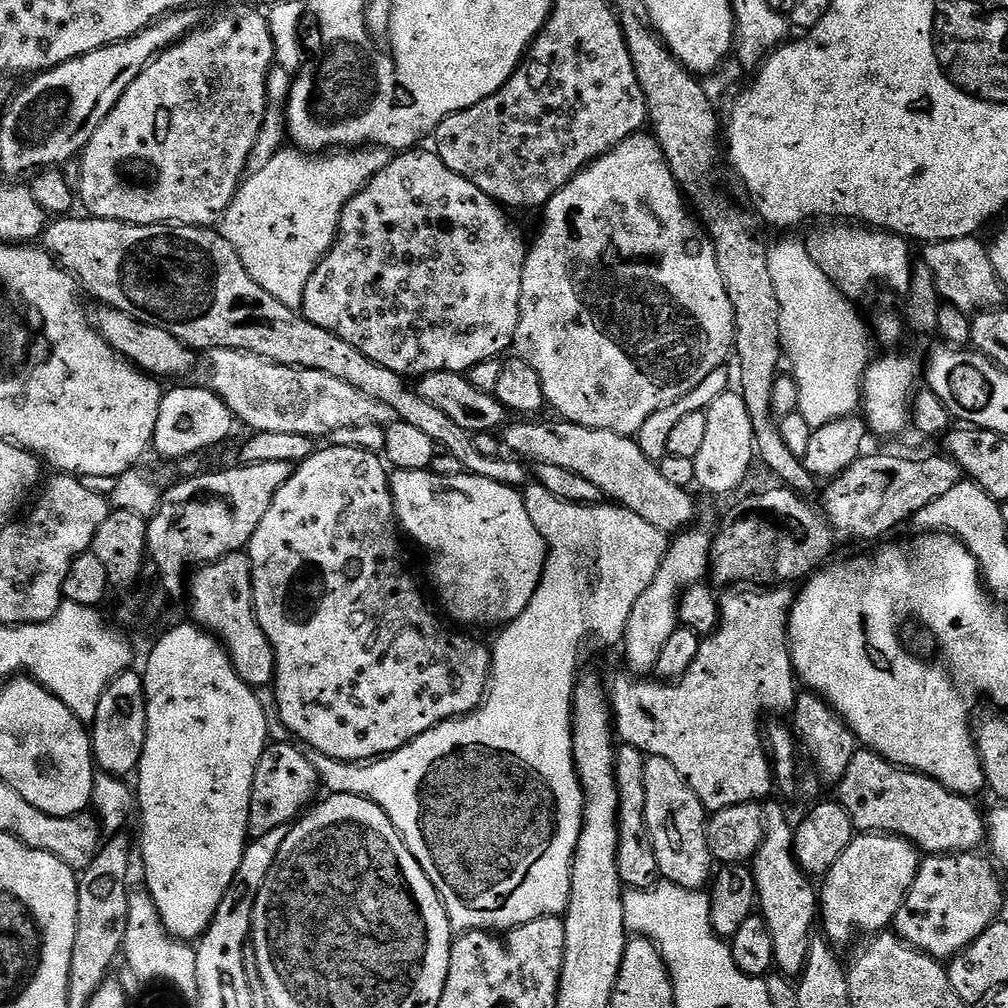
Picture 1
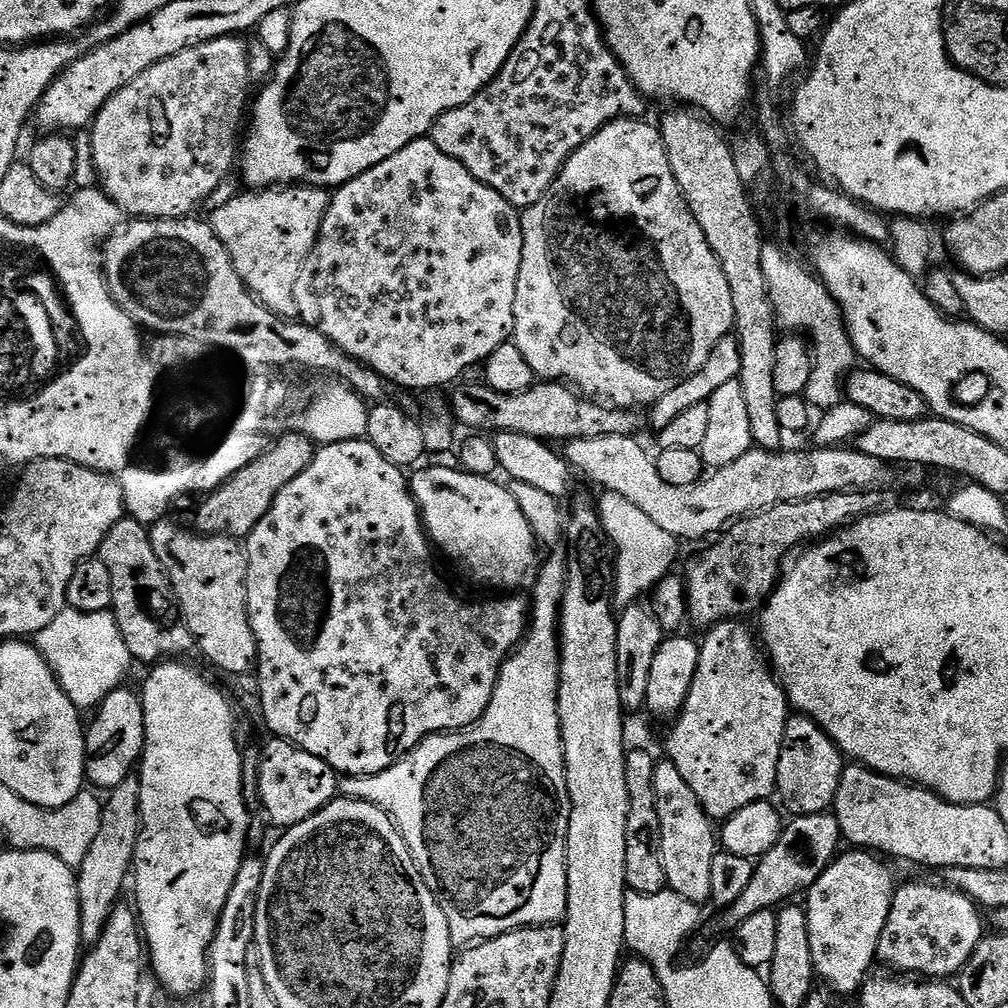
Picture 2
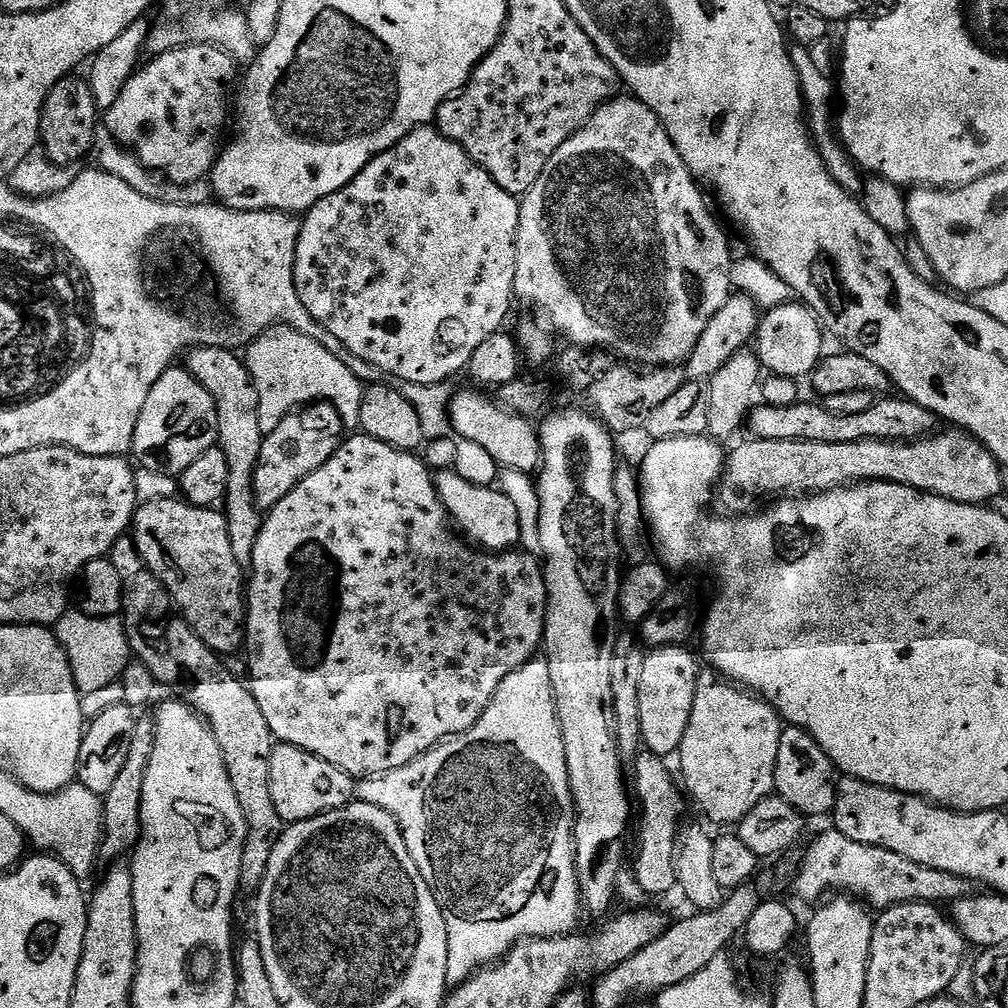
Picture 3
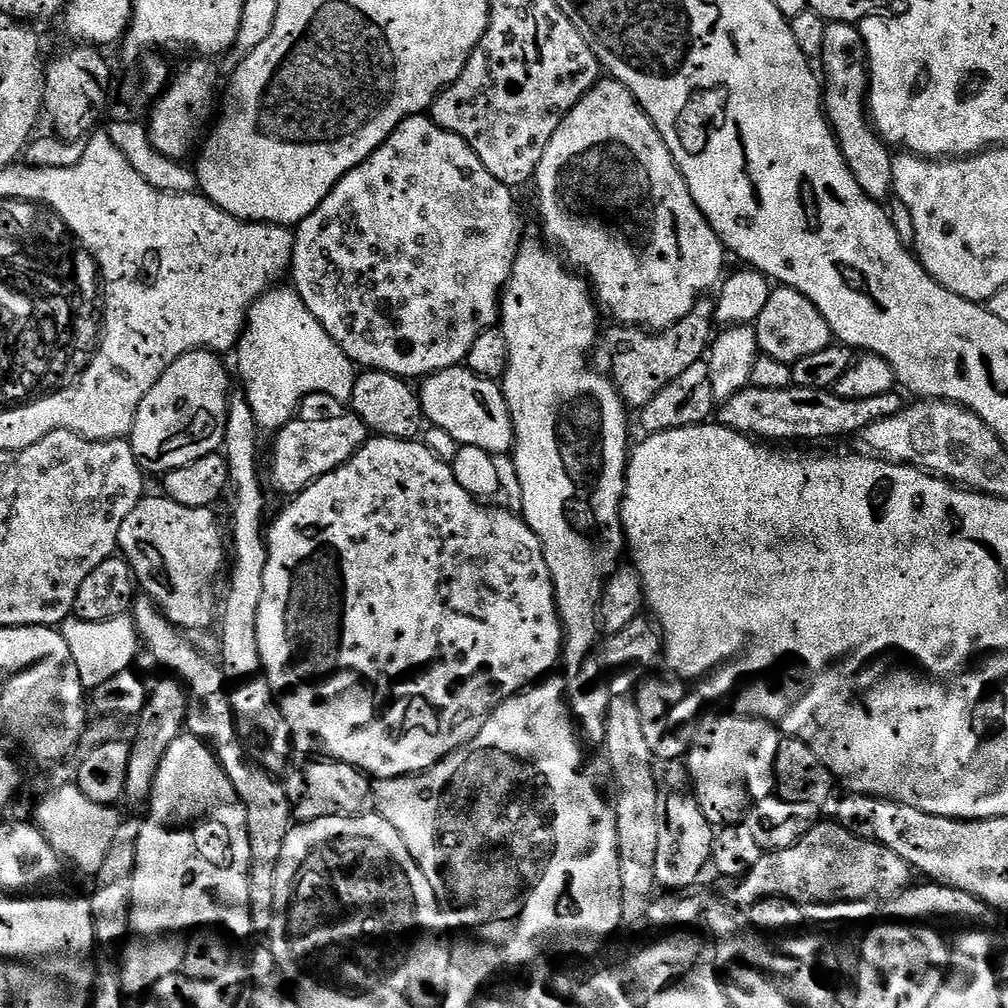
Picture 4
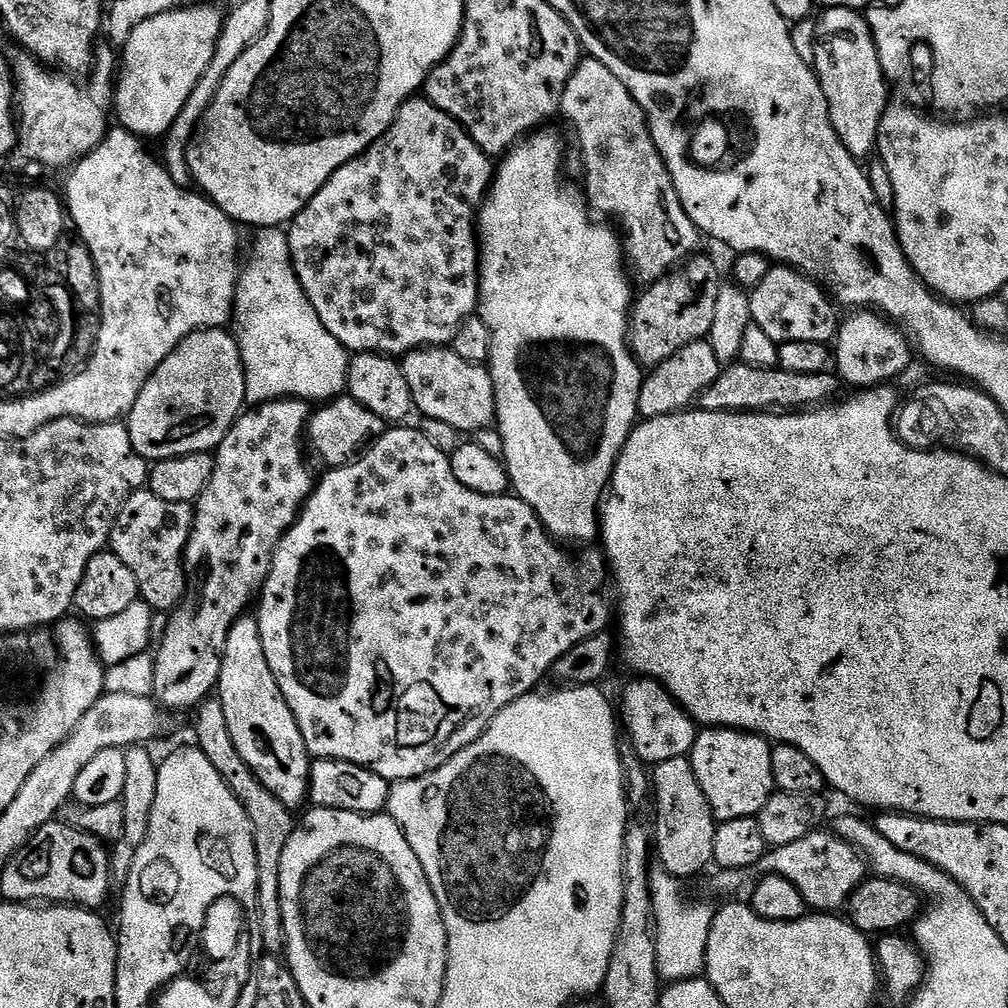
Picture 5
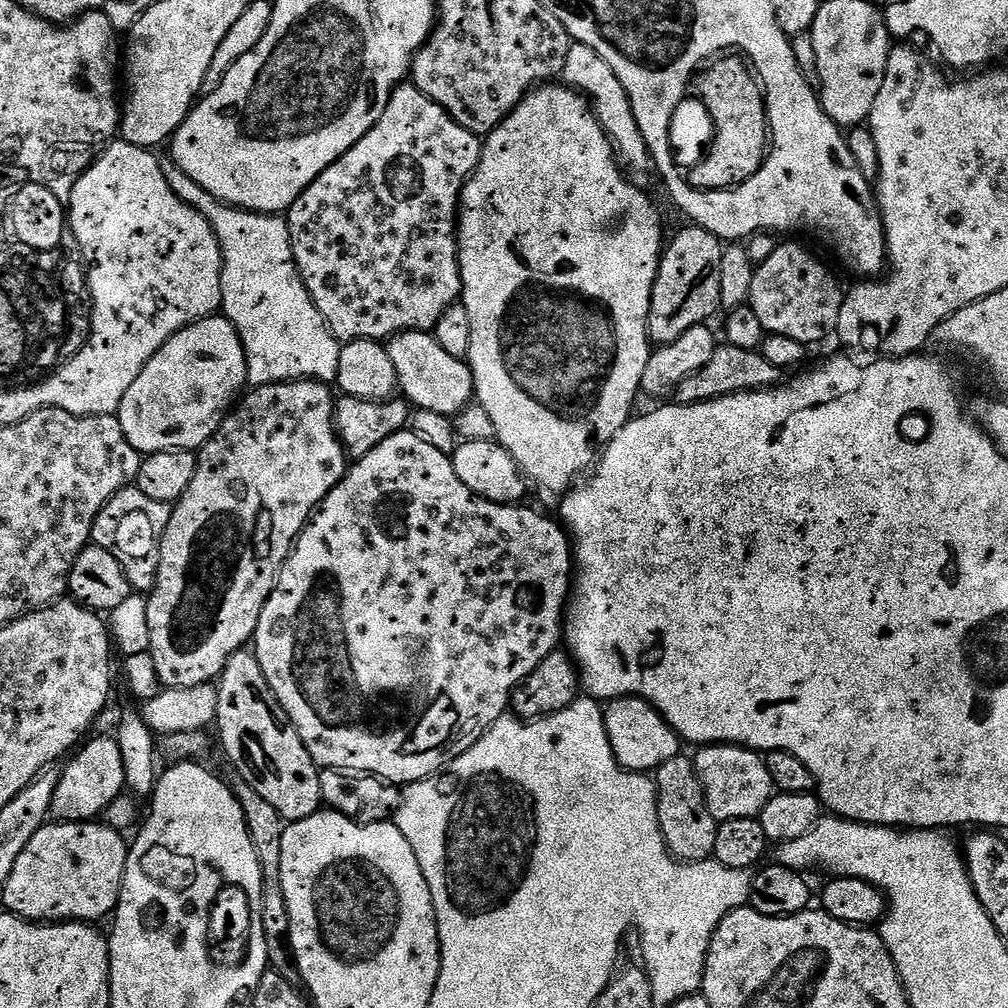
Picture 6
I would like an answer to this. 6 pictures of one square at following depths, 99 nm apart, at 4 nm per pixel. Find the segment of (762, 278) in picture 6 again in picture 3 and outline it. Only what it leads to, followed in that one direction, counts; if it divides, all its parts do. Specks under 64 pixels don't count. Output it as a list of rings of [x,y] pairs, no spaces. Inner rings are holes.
[[[803,302],[783,304],[778,308],[767,309],[763,313],[760,326],[754,339],[754,351],[760,357],[760,367],[773,376],[785,376],[799,381],[811,377],[825,355],[825,329],[816,313]]]

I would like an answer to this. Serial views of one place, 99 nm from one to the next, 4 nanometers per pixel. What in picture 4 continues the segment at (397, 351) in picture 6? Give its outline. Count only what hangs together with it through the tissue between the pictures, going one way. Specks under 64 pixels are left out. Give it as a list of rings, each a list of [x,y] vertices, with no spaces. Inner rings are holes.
[[[457,366],[423,377],[421,384],[424,385],[419,385],[418,388],[420,409],[424,411],[424,420],[431,427],[446,430],[446,434],[450,434],[450,438],[454,438],[460,446],[478,446],[478,450],[486,450],[489,454],[513,451],[516,435],[512,429],[512,419],[504,397],[504,389],[497,381],[476,376],[466,366]]]

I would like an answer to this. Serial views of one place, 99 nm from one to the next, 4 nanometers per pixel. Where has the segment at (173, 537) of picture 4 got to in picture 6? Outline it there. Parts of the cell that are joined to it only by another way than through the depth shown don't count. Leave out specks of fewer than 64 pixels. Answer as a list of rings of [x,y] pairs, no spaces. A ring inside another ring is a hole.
[[[129,486],[114,494],[114,498],[102,506],[92,527],[91,543],[102,550],[110,550],[110,554],[118,558],[133,589],[137,593],[147,594],[156,585],[160,543],[171,517],[172,508],[169,505],[154,502],[154,498],[146,498],[142,490]]]

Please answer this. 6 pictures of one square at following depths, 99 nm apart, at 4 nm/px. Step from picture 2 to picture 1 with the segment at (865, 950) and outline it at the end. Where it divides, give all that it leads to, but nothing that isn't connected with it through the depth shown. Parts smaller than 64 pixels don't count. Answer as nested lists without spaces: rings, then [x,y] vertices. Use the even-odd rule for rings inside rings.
[[[860,834],[852,839],[850,846],[834,862],[834,866],[823,877],[824,889],[818,892],[818,916],[824,919],[823,935],[833,945],[848,944],[855,938],[856,932],[879,934],[895,921],[898,910],[914,882],[922,863],[921,853],[915,844],[903,840],[901,836],[887,834]]]

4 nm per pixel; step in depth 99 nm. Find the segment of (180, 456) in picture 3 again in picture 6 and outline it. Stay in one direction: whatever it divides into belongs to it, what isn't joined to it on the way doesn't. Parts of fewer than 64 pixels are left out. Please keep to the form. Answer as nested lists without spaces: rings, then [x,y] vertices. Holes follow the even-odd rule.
[[[222,314],[208,316],[178,330],[178,334],[170,337],[160,347],[158,354],[146,362],[142,374],[134,378],[130,390],[126,390],[126,398],[122,398],[118,413],[120,425],[130,446],[137,448],[141,454],[179,448],[199,450],[220,428],[226,413],[237,403],[247,384],[246,354],[238,330],[234,330],[234,326]]]

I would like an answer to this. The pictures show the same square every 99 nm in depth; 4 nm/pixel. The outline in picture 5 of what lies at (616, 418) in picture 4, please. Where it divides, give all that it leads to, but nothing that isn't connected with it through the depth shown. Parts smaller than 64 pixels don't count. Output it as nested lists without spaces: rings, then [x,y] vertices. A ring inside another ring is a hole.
[[[548,130],[531,133],[532,140],[519,143],[499,161],[492,177],[492,187],[478,209],[478,271],[480,273],[480,303],[478,320],[484,325],[488,343],[486,367],[492,377],[492,390],[496,395],[495,427],[504,443],[502,463],[508,473],[510,488],[520,499],[525,500],[534,514],[544,523],[549,536],[557,541],[569,540],[572,544],[588,546],[592,539],[600,536],[600,513],[602,497],[609,491],[612,472],[616,469],[616,459],[628,441],[628,435],[638,423],[638,398],[642,383],[642,369],[632,359],[628,346],[628,318],[634,303],[632,284],[626,271],[626,257],[621,237],[607,223],[595,224],[586,198],[581,191],[564,188],[560,181],[560,167],[564,164],[564,152],[560,140]]]

